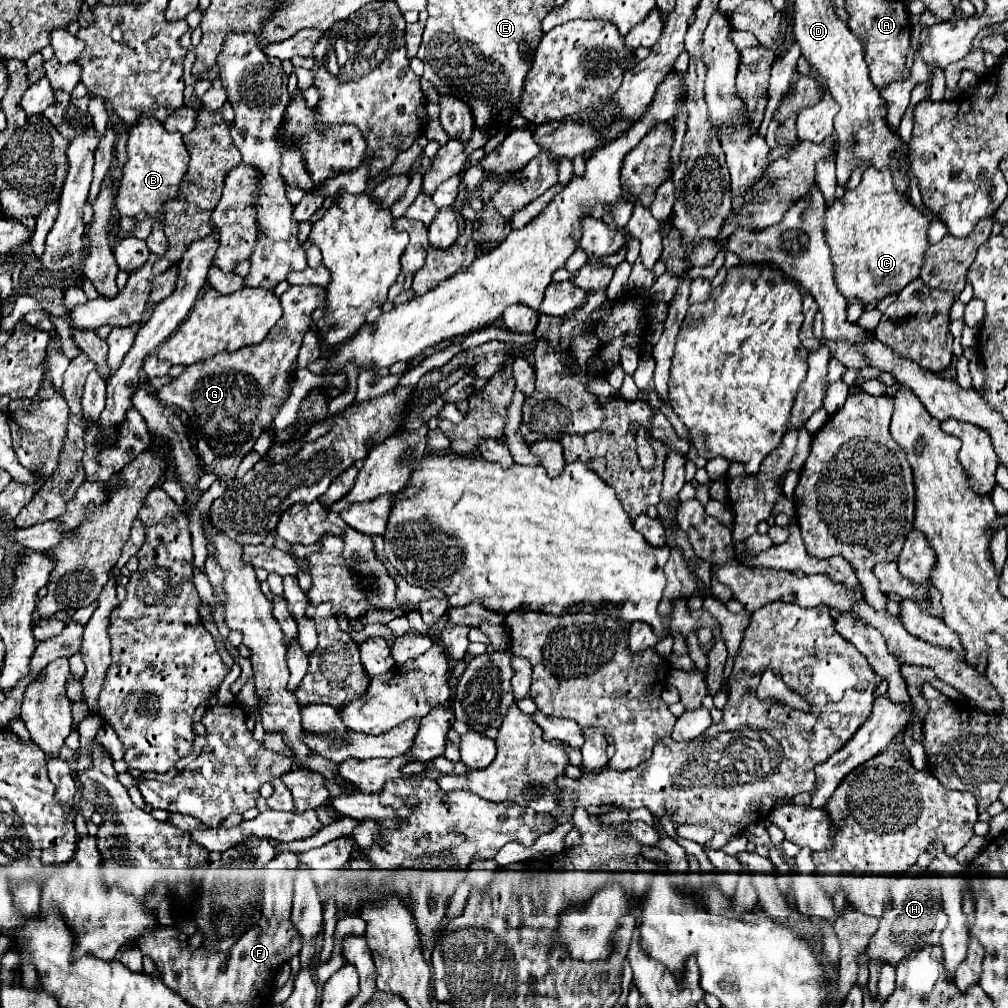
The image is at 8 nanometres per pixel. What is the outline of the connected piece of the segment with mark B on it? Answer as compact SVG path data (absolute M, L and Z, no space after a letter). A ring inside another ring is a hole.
M140 117L128 133L126 155L128 161L122 167L122 179L116 197L116 209L122 217L134 217L138 213L154 215L164 201L178 195L178 185L188 169L188 151L180 133L168 133L164 125L154 117Z

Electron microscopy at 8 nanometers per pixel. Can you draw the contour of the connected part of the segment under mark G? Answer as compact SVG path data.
M288 287L280 297L284 315L266 341L240 349L238 353L218 353L210 361L198 361L198 365L186 367L180 377L156 391L162 403L178 405L188 413L196 425L196 451L202 461L202 471L214 473L220 483L234 479L242 457L250 451L244 447L254 445L290 395L286 369L296 363L310 315L322 305L322 297L322 287Z

